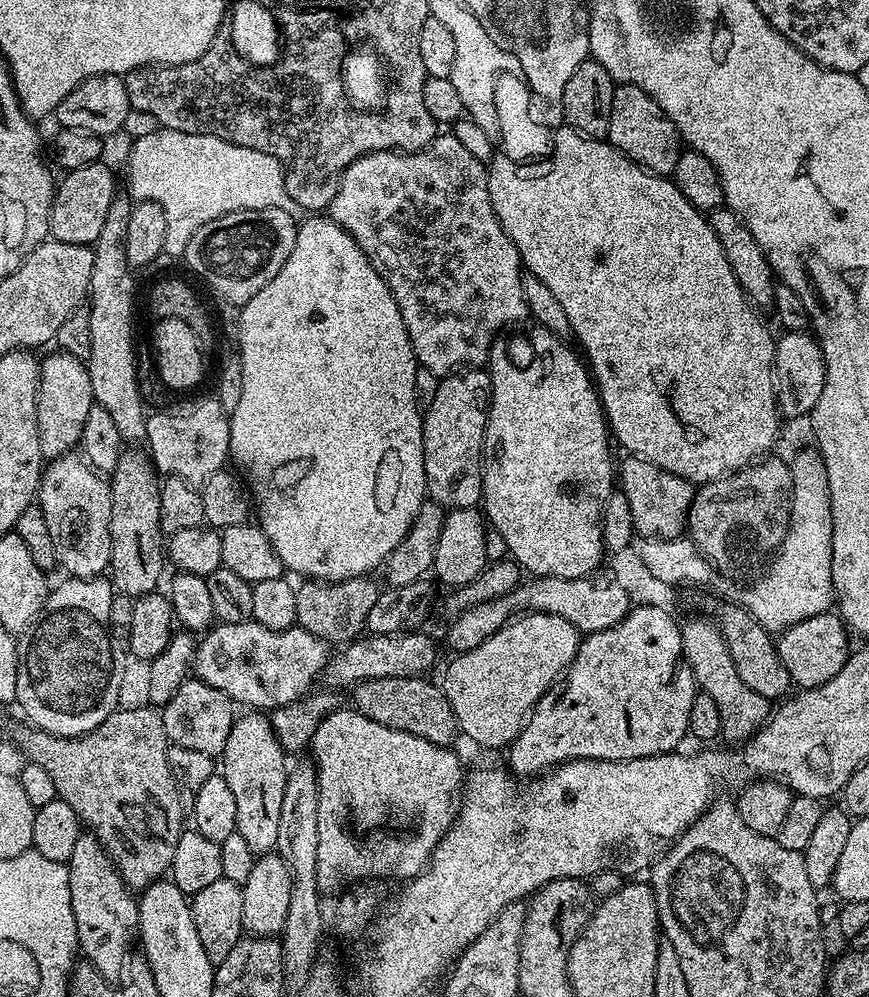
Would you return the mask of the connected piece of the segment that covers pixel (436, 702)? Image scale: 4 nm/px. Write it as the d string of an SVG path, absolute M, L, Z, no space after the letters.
M395 676L394 678L374 678L362 680L351 689L351 703L355 711L361 712L374 722L382 722L382 726L390 726L394 730L402 730L406 734L414 734L418 738L426 738L432 745L451 745L451 740L458 736L458 725L454 718L454 710L444 697L443 691L430 681L420 676Z

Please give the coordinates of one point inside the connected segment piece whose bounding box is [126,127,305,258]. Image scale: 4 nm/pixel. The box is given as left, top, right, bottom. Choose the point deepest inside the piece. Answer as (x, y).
(196, 178)

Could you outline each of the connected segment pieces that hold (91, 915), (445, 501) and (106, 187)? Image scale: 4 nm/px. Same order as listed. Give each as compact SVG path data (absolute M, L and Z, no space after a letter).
M82 834L68 859L70 906L74 910L74 926L78 952L92 963L100 976L112 980L121 975L133 955L140 926L140 905L133 889L124 883L104 847L91 834Z
M476 366L457 370L441 379L434 402L423 413L424 473L431 503L445 510L475 508L484 495L484 427L488 425L490 376Z
M97 162L81 168L73 168L67 173L64 181L55 185L52 194L52 209L48 219L48 230L51 239L71 244L93 245L104 225L110 202L118 194L116 180L112 177L113 169L107 163Z

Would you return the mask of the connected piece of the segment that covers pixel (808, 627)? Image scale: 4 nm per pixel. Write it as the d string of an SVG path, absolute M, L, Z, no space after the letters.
M829 610L822 614L814 614L798 622L793 628L779 633L776 649L782 658L782 666L786 666L797 689L822 686L830 682L830 678L834 678L834 674L838 674L842 666L846 666L850 655L850 647L848 648L850 632L843 619L834 613L835 611Z

